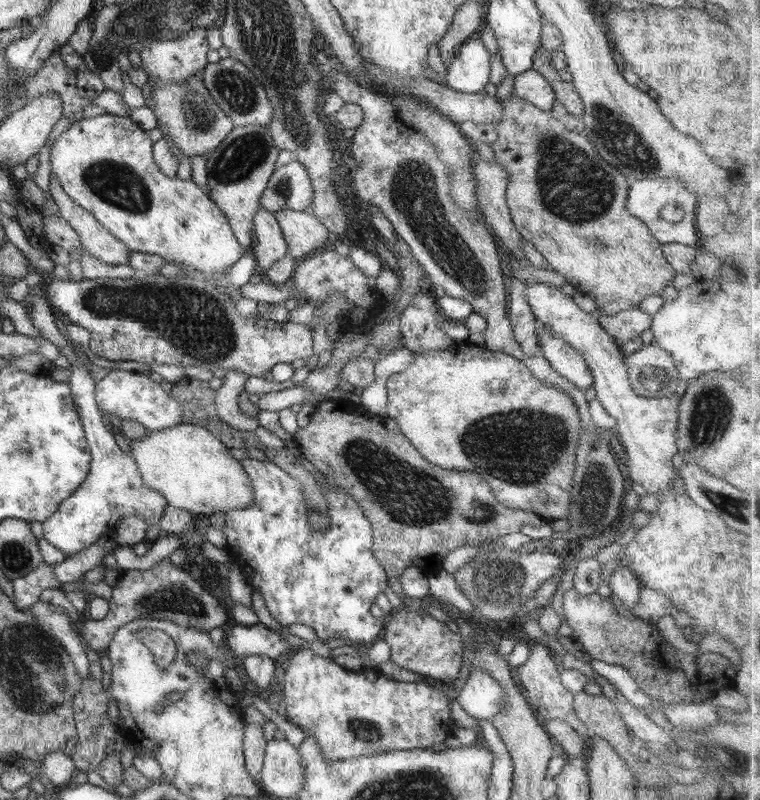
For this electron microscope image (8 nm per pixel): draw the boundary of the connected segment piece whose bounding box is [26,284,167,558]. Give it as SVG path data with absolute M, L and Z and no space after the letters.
M45 284L34 294L32 304L26 307L26 310L28 310L27 314L34 327L40 330L44 338L58 345L60 354L64 355L71 363L71 366L68 367L71 371L68 385L70 385L72 400L79 412L78 417L82 421L88 451L92 457L85 481L43 523L44 539L59 548L69 558L94 544L102 536L110 537L111 531L114 532L115 525L126 516L140 516L146 520L148 525L156 525L163 516L167 501L156 490L151 490L148 485L144 484L142 476L138 472L138 464L120 449L116 439L102 422L103 414L100 412L95 397L95 382L90 370L82 364L84 360L78 358L76 352L69 347L68 338L62 335L56 327L54 318L57 316L57 312L51 302L47 300Z

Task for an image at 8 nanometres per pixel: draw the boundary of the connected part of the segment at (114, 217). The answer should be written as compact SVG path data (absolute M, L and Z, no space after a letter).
M110 113L91 118L80 119L62 132L50 146L50 162L64 192L82 208L90 211L118 240L121 240L131 251L156 254L166 262L194 267L203 274L203 280L212 282L216 288L231 296L233 301L241 298L268 304L285 303L294 298L290 282L274 283L264 278L257 284L232 286L222 278L224 271L232 267L238 259L246 256L249 248L240 244L234 236L229 220L222 209L192 179L182 180L179 177L166 176L153 158L154 142L146 135L138 123L128 117Z

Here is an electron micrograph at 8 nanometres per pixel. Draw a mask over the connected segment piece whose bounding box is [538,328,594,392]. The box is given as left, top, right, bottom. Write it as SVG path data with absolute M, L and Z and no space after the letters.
M539 328L538 338L542 356L546 357L554 371L583 392L593 386L592 371L576 348L546 328Z

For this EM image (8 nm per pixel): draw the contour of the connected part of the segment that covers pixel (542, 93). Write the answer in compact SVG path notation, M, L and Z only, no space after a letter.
M534 69L515 76L513 91L517 96L545 111L550 111L556 101L555 91L549 81Z

